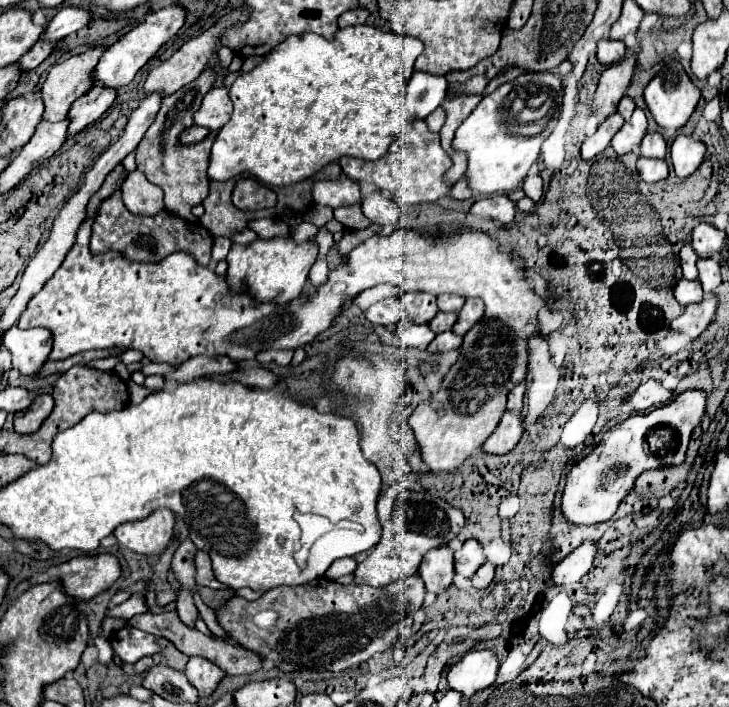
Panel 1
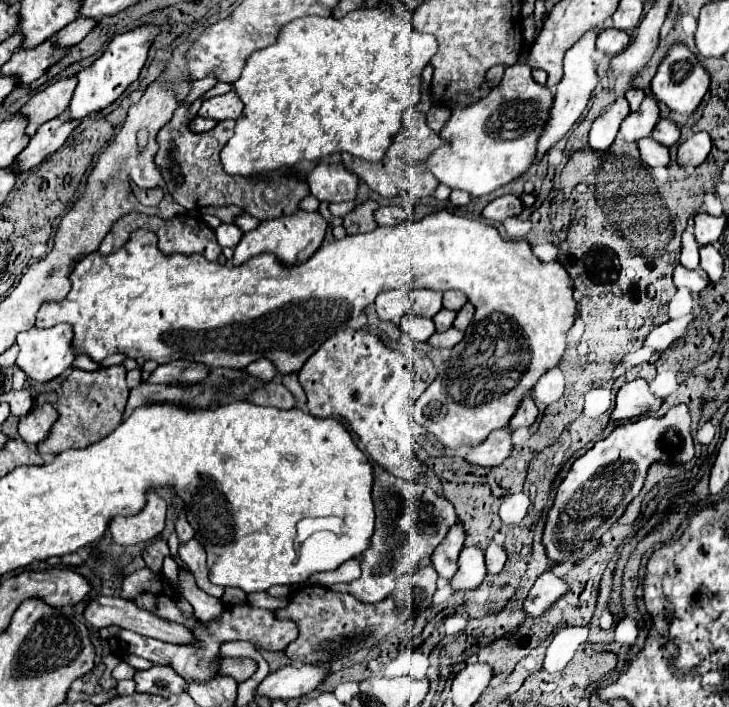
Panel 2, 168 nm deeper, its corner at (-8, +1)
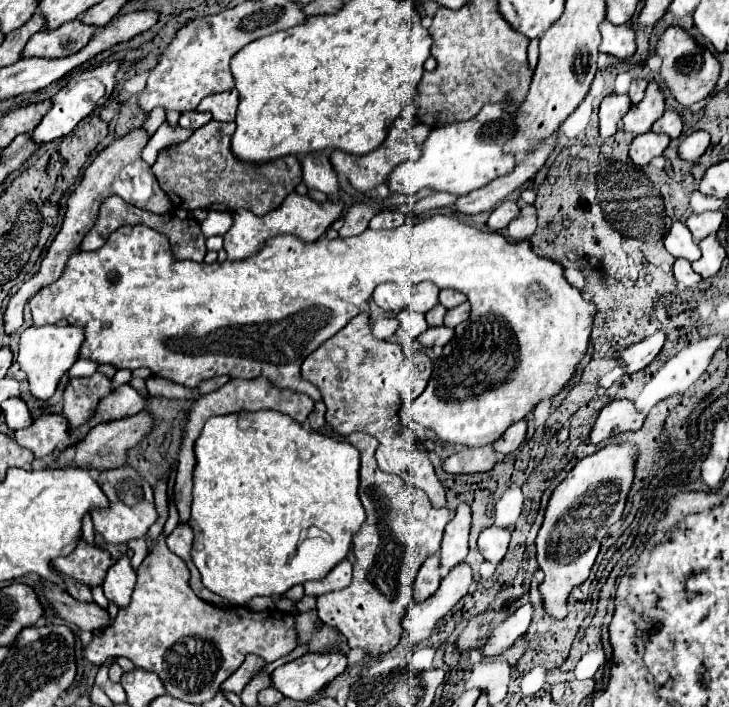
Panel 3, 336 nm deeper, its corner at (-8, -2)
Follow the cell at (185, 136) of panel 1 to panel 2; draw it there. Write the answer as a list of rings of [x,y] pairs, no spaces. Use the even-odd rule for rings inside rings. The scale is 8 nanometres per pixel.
[[[198,115],[190,121],[190,129],[192,129],[194,133],[210,131],[214,125],[216,125],[216,121],[214,121],[214,119],[204,119],[204,117],[198,117]]]

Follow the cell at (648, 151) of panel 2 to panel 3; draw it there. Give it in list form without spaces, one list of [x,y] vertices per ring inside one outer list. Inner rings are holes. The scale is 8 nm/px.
[[[640,134],[634,138],[634,142],[630,144],[630,158],[638,164],[638,166],[646,166],[652,158],[662,156],[664,150],[668,148],[670,138],[666,134]]]

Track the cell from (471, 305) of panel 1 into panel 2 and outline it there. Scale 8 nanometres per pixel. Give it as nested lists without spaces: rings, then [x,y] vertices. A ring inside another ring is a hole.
[[[466,303],[466,305],[464,305],[464,307],[458,311],[454,327],[456,327],[458,331],[464,331],[464,329],[470,325],[472,317],[474,317],[474,305],[472,305],[472,303]]]

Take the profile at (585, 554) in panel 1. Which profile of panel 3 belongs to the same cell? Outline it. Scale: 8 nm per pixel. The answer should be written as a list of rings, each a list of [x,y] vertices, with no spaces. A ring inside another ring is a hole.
[[[526,602],[524,606],[520,606],[512,616],[508,616],[500,628],[496,628],[492,632],[492,638],[484,644],[482,654],[484,656],[494,656],[494,654],[502,654],[506,652],[510,646],[514,646],[514,642],[526,634],[530,620],[534,614],[534,604]]]

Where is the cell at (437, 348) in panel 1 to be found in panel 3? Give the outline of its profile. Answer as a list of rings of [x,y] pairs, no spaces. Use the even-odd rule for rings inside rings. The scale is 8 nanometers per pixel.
[[[438,326],[438,328],[428,328],[424,334],[420,334],[420,344],[424,346],[446,346],[450,340],[454,338],[454,330],[446,328],[446,326]]]

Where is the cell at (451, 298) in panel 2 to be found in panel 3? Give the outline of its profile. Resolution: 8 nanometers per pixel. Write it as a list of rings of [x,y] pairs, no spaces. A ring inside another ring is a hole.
[[[440,290],[440,304],[446,306],[448,310],[462,304],[466,300],[466,296],[462,292],[456,292],[456,290]]]

